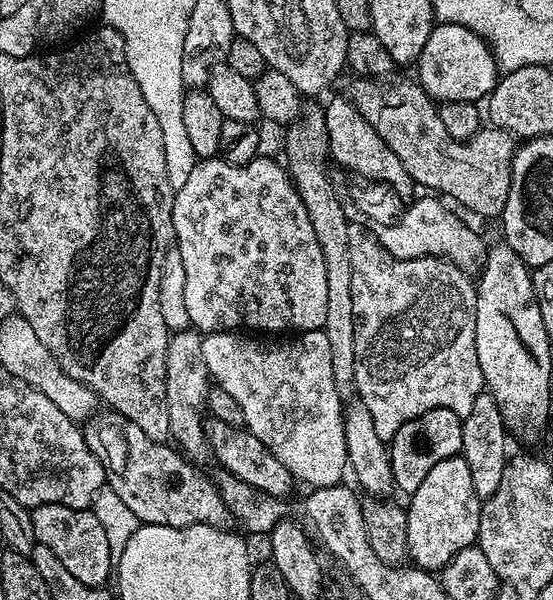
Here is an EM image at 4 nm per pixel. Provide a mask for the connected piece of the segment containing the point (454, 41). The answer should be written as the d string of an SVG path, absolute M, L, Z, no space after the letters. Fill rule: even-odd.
M445 22L435 23L432 34L428 34L428 42L424 42L424 50L416 62L417 68L417 83L431 100L444 104L485 101L500 79L500 69L490 45L472 30Z

